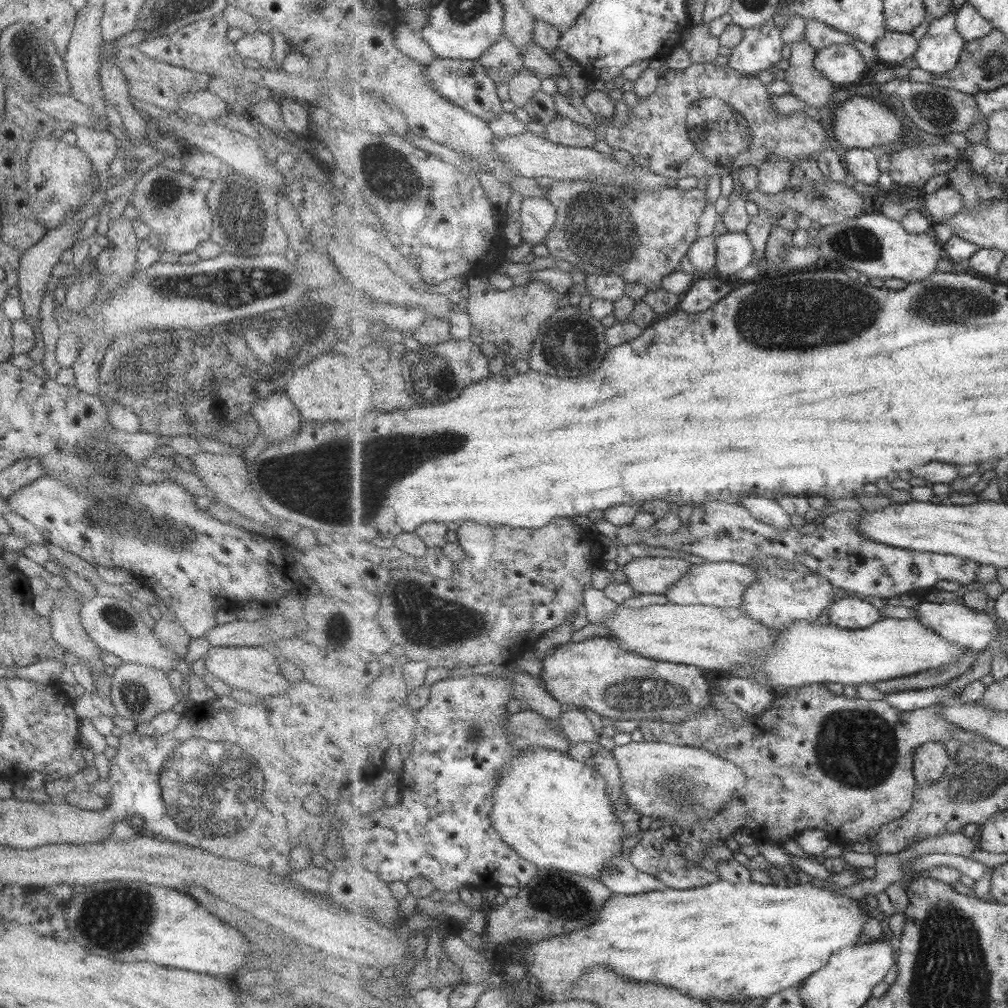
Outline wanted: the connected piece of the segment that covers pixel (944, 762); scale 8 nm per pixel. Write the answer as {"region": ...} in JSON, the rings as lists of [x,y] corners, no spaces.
{"region":[[[926,742],[915,751],[914,775],[919,785],[932,785],[946,772],[950,758],[944,742]]]}

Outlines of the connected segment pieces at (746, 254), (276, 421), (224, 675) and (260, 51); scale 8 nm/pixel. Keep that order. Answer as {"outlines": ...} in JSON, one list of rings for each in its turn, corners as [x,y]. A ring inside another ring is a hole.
{"outlines":[[[[725,233],[718,237],[718,263],[716,264],[721,277],[729,277],[731,274],[747,268],[754,261],[755,247],[749,234]]],[[[273,393],[265,398],[255,399],[250,413],[256,421],[259,434],[267,443],[289,438],[299,430],[301,416],[286,393]]],[[[214,646],[209,647],[201,659],[205,672],[213,674],[231,688],[245,690],[259,698],[283,694],[291,684],[280,674],[280,660],[265,646]]],[[[261,31],[248,32],[242,35],[234,43],[235,52],[243,59],[253,59],[260,63],[264,68],[275,67],[271,58],[273,54],[273,44],[271,35]]]]}

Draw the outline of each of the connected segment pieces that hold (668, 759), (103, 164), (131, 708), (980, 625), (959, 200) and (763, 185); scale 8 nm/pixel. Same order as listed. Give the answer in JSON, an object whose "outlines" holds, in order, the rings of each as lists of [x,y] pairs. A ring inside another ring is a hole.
{"outlines":[[[[631,741],[615,746],[613,754],[621,771],[623,792],[632,808],[641,816],[661,818],[676,830],[715,818],[746,783],[745,773],[734,762],[695,746]]],[[[72,126],[75,146],[79,147],[92,162],[92,168],[101,174],[108,172],[108,164],[113,160],[118,146],[122,143],[108,132],[97,132],[85,126]]],[[[123,663],[121,666],[115,667],[115,672],[110,677],[110,695],[108,698],[114,706],[116,714],[133,722],[147,723],[156,714],[171,711],[172,706],[179,699],[173,693],[167,675],[162,671],[138,663]]],[[[921,599],[916,609],[916,619],[937,634],[940,634],[945,640],[967,648],[969,651],[983,651],[988,648],[993,639],[1000,635],[999,623],[1001,618],[995,617],[985,612],[978,612],[967,607],[963,602],[955,601],[950,604],[936,604],[926,599]]],[[[948,184],[930,195],[923,196],[923,200],[925,214],[941,222],[959,214],[965,208],[963,194],[959,194],[953,186]]],[[[772,154],[760,167],[759,192],[774,198],[784,192],[792,179],[795,165],[785,157]]]]}

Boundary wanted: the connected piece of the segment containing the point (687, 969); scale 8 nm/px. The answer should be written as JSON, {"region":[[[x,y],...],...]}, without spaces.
{"region":[[[719,881],[707,886],[690,888],[687,890],[677,890],[671,887],[663,888],[661,891],[646,892],[645,894],[634,894],[627,896],[626,894],[614,894],[611,900],[606,901],[605,908],[600,914],[601,922],[596,922],[595,926],[587,928],[587,930],[575,930],[573,934],[564,934],[555,938],[548,938],[539,942],[528,942],[529,948],[524,953],[527,960],[529,976],[533,976],[538,981],[539,987],[545,996],[552,1001],[563,1002],[567,1000],[566,994],[571,992],[574,984],[579,980],[583,972],[588,971],[592,966],[607,965],[619,974],[627,974],[627,978],[635,978],[637,982],[655,982],[655,984],[665,984],[665,986],[675,986],[677,990],[683,990],[685,994],[691,994],[696,999],[716,998],[725,1003],[731,1003],[733,999],[741,995],[749,998],[766,998],[791,989],[798,984],[802,984],[812,974],[821,970],[832,956],[842,950],[857,947],[857,938],[861,938],[863,934],[863,926],[867,922],[869,914],[859,906],[859,899],[849,898],[847,895],[841,894],[839,891],[826,889],[821,883],[815,881],[806,884],[760,884],[757,882],[749,884],[735,884],[729,881]]]}

